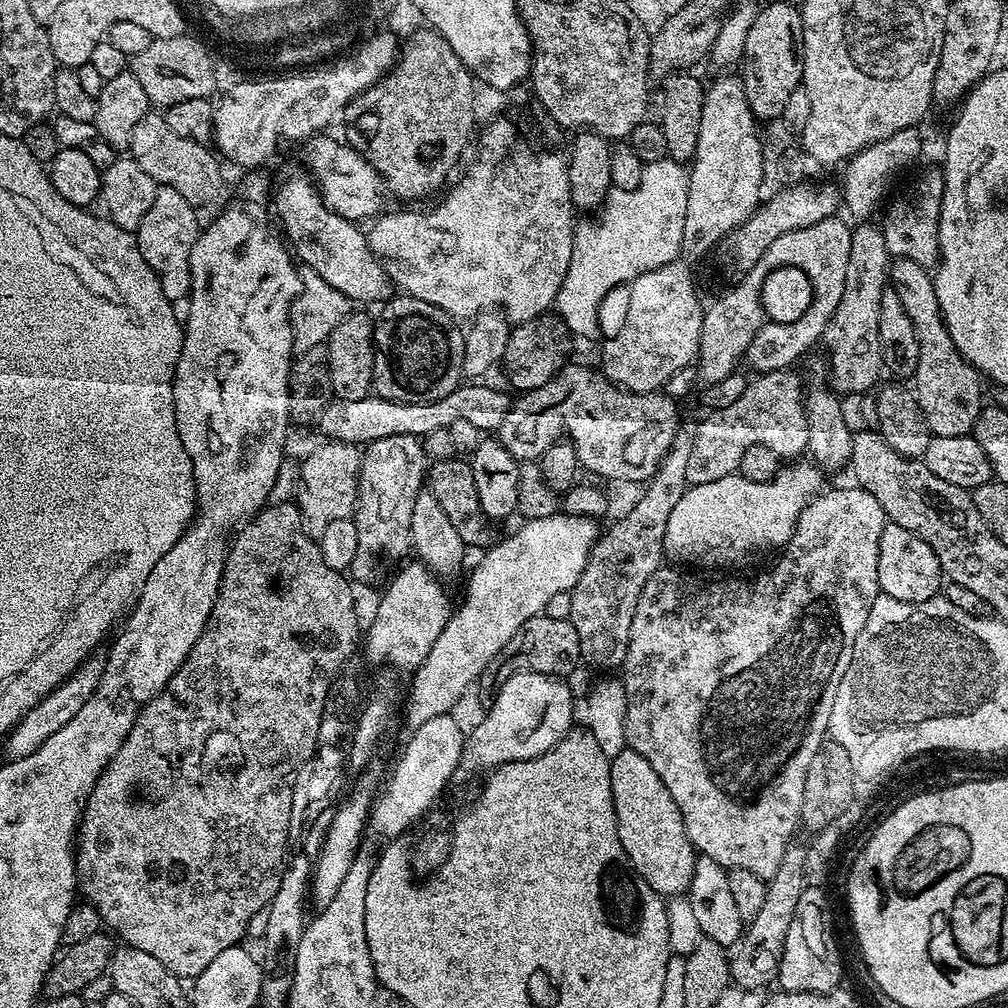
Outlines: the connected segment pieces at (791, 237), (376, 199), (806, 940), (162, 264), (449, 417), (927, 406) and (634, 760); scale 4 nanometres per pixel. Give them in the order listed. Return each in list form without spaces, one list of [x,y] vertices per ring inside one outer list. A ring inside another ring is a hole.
[[[839,215],[826,218],[814,226],[802,226],[802,230],[790,230],[790,234],[782,234],[776,238],[766,250],[763,263],[768,266],[793,264],[801,268],[810,278],[814,299],[818,302],[820,317],[825,325],[834,318],[834,310],[838,310],[838,302],[842,302],[842,293],[846,286],[846,269],[850,263],[850,244],[852,228]]]
[[[328,135],[312,136],[307,141],[308,153],[304,156],[305,162],[308,163],[307,171],[320,195],[324,197],[324,203],[342,218],[353,222],[364,222],[364,219],[367,221],[369,218],[379,217],[386,208],[384,205],[386,185],[383,176],[368,162],[368,157],[355,147],[347,143],[339,144],[334,137]]]
[[[805,887],[798,900],[797,910],[787,931],[782,949],[780,968],[775,979],[786,992],[834,992],[841,987],[844,960],[832,933],[832,912],[828,909],[828,896],[823,887]]]
[[[159,185],[153,206],[146,212],[134,234],[134,244],[140,256],[145,258],[148,268],[155,270],[165,299],[173,302],[183,301],[191,293],[189,260],[200,233],[196,212],[197,207],[186,201],[178,190]]]
[[[464,382],[446,398],[421,404],[403,404],[370,394],[357,400],[337,400],[325,405],[318,413],[320,428],[328,440],[341,440],[357,446],[371,446],[376,440],[391,436],[414,436],[423,438],[434,430],[450,427],[454,422],[470,422],[480,428],[481,433],[495,433],[502,424],[502,418],[510,410],[513,397],[500,388],[491,388],[488,382]]]
[[[896,258],[890,264],[890,284],[898,294],[906,314],[910,314],[910,320],[914,326],[914,332],[918,334],[918,366],[914,377],[914,391],[918,406],[924,411],[924,417],[928,423],[928,429],[933,436],[967,436],[973,431],[976,420],[980,418],[986,407],[984,401],[984,388],[980,385],[981,373],[976,367],[965,360],[963,354],[954,346],[950,338],[950,330],[944,321],[944,315],[938,304],[936,282],[933,273],[925,265]]]
[[[621,747],[617,756],[611,757],[610,790],[614,798],[614,814],[622,850],[626,850],[632,868],[658,895],[680,898],[687,893],[694,878],[698,855],[686,834],[682,810],[670,798],[666,782],[658,778],[654,766],[633,748]]]

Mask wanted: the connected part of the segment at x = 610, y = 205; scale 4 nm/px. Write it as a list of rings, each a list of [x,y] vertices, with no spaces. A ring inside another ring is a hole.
[[[665,158],[658,162],[645,164],[642,170],[642,182],[632,190],[612,188],[605,196],[599,209],[597,220],[584,220],[575,225],[572,233],[572,253],[570,266],[566,270],[566,278],[556,295],[555,309],[565,322],[573,337],[581,336],[584,340],[592,340],[600,332],[600,303],[615,290],[616,287],[627,286],[634,278],[654,270],[658,266],[666,266],[677,259],[682,252],[683,220],[689,192],[689,173],[681,161]]]

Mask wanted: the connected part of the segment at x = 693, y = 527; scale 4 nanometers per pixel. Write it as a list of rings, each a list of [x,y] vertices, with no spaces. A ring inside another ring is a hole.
[[[804,462],[789,463],[792,464],[789,468],[788,465],[781,467],[779,474],[766,482],[750,482],[750,478],[733,474],[726,478],[718,478],[718,482],[687,487],[667,519],[665,557],[680,566],[705,564],[708,568],[724,568],[727,564],[740,564],[747,556],[752,556],[755,552],[764,552],[767,548],[783,549],[791,541],[798,518],[808,505],[809,499],[825,487],[825,473],[815,463],[800,463]]]

